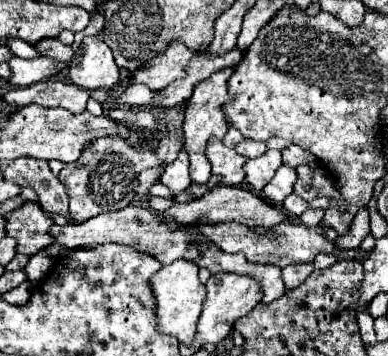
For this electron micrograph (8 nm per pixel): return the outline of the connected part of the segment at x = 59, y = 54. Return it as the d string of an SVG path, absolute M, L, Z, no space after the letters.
M46 39L46 41L38 43L36 49L38 49L40 55L50 57L54 61L62 61L62 63L72 61L74 55L76 55L76 51L70 45L64 45L60 39Z

